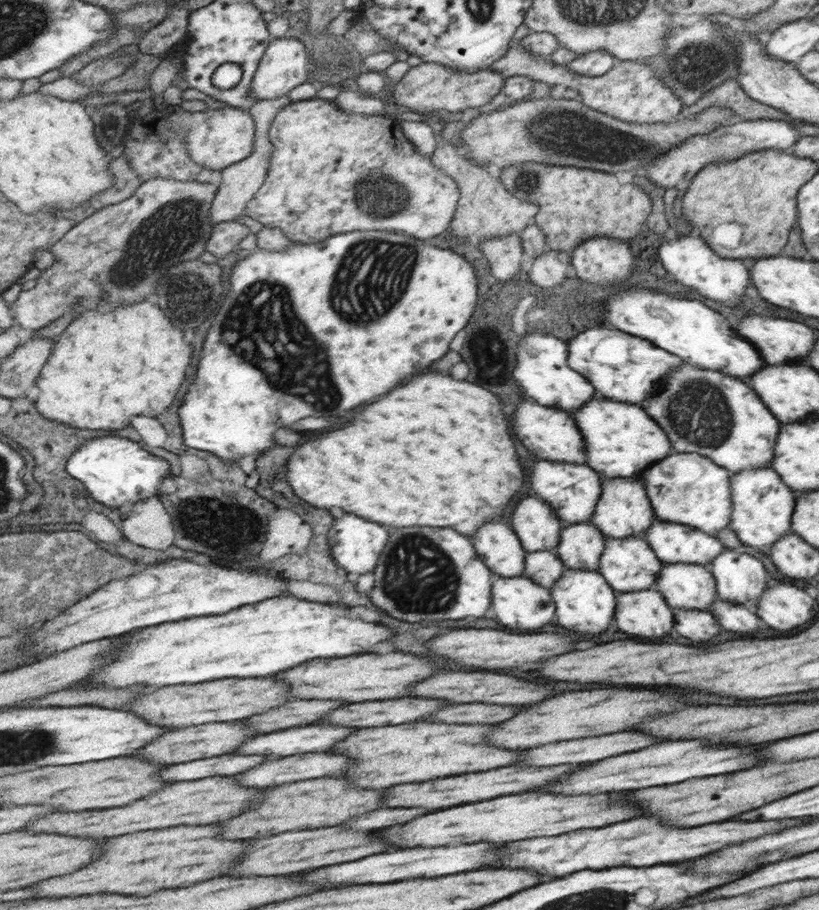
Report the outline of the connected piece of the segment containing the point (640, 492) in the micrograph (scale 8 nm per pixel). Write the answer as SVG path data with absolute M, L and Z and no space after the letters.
M605 478L601 482L602 494L593 514L592 525L598 527L606 538L642 537L656 521L656 512L650 502L648 491L641 480L632 478Z

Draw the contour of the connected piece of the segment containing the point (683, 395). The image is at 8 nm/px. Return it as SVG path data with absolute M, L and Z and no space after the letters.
M683 362L680 370L674 372L674 376L668 380L666 386L670 386L666 388L666 392L650 398L648 402L644 401L641 407L669 435L674 452L700 454L712 459L717 466L724 467L731 474L772 466L782 424L747 382L718 370L706 370L700 366L694 366L693 363Z

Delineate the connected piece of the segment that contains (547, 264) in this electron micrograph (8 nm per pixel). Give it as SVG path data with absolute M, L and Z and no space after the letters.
M548 250L533 259L530 280L540 288L554 288L572 274L571 253L562 250Z

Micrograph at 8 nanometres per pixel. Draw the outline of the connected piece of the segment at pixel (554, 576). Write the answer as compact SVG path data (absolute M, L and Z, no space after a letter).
M536 550L526 553L523 576L547 589L553 588L565 573L565 563L555 552Z

